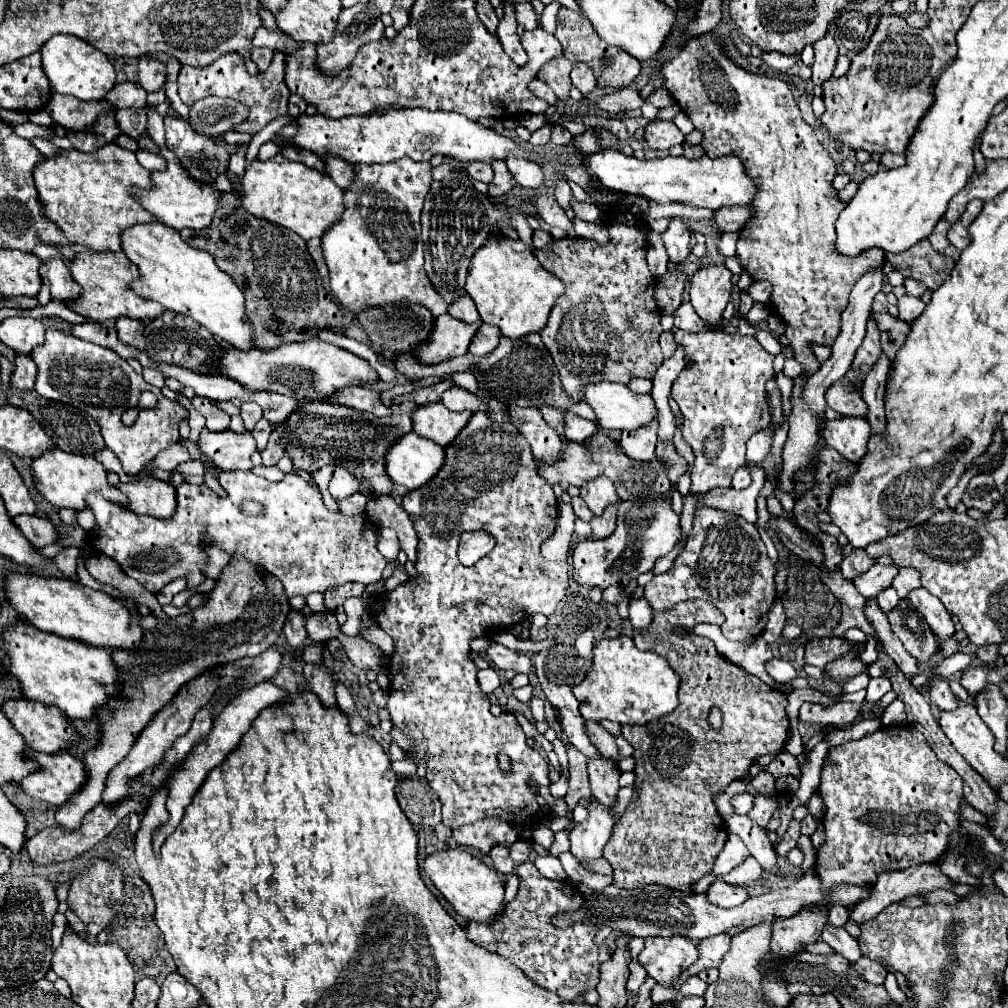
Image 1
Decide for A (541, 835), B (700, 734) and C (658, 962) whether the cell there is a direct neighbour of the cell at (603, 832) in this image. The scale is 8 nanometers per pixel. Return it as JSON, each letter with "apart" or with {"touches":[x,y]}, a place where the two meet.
{"A":"apart","B":{"touches":[608,840]},"C":"apart"}

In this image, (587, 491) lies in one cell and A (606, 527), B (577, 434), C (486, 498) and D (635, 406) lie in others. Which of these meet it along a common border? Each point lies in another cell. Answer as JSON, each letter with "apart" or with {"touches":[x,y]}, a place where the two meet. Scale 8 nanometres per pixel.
{"A":{"touches":[604,509]},"B":"apart","C":"apart","D":"apart"}

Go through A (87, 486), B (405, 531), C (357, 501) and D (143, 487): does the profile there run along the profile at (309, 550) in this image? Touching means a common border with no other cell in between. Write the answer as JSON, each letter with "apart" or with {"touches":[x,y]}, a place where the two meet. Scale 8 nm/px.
{"A":{"touches":[100,496]},"B":{"touches":[373,520]},"C":{"touches":[351,515]},"D":{"touches":[151,514]}}

